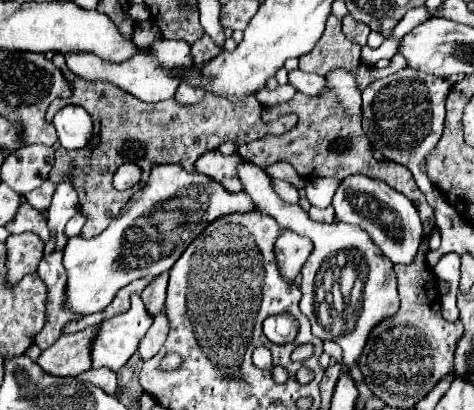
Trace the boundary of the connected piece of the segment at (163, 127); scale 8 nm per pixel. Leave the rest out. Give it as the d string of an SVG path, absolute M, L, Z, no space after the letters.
M54 55L52 61L56 63L56 67L64 71L64 77L72 83L74 95L72 99L52 101L52 107L48 107L46 111L48 123L52 123L52 117L56 115L56 111L66 105L84 107L94 121L92 141L84 149L78 149L78 151L58 149L56 163L50 175L50 179L56 183L68 179L74 191L78 193L80 213L86 215L82 237L100 235L108 227L108 223L118 215L118 211L128 201L128 197L136 193L134 189L116 191L112 187L112 175L122 165L122 161L136 163L142 169L142 183L146 183L150 169L156 163L180 163L186 171L192 171L200 155L204 155L210 149L220 147L226 141L244 145L264 135L286 133L298 123L296 115L284 115L280 119L264 123L260 119L262 105L252 95L246 95L240 101L228 101L224 97L216 97L214 93L206 93L202 101L198 101L196 105L182 105L174 99L166 99L160 103L144 103L112 83L86 81L86 79L80 79L78 75L72 75L62 55Z

